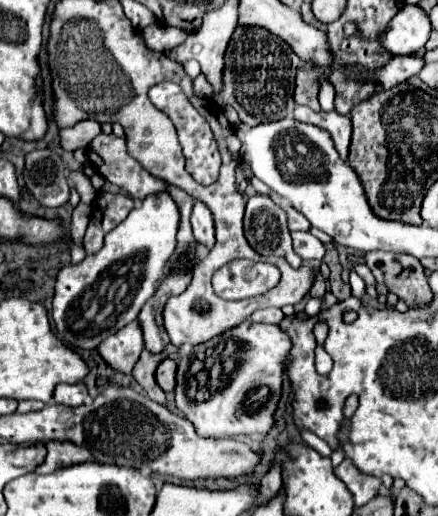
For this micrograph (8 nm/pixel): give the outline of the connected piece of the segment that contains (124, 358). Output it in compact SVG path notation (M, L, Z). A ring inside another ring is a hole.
M134 320L130 322L130 326L124 326L122 330L118 330L118 334L112 334L110 338L106 338L98 346L98 352L112 368L128 374L138 362L142 348L144 348L142 330L138 326L138 320Z

